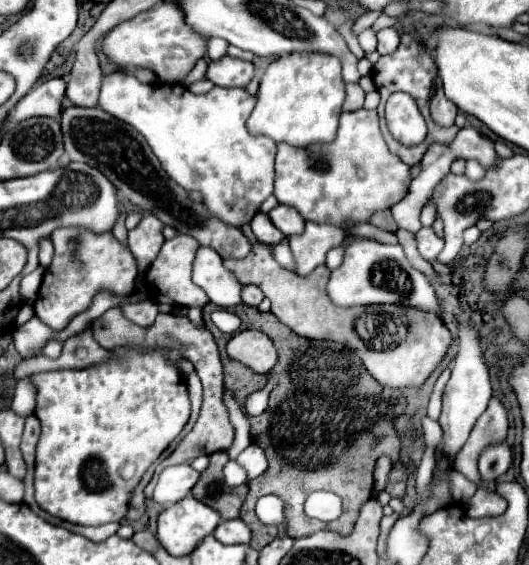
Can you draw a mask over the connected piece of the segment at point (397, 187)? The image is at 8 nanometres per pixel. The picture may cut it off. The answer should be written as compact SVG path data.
M377 111L343 113L337 137L325 147L297 151L277 145L275 197L279 203L295 207L305 221L329 223L345 231L359 223L369 223L377 211L387 211L399 203L407 195L409 183L411 167L387 149L379 131Z

